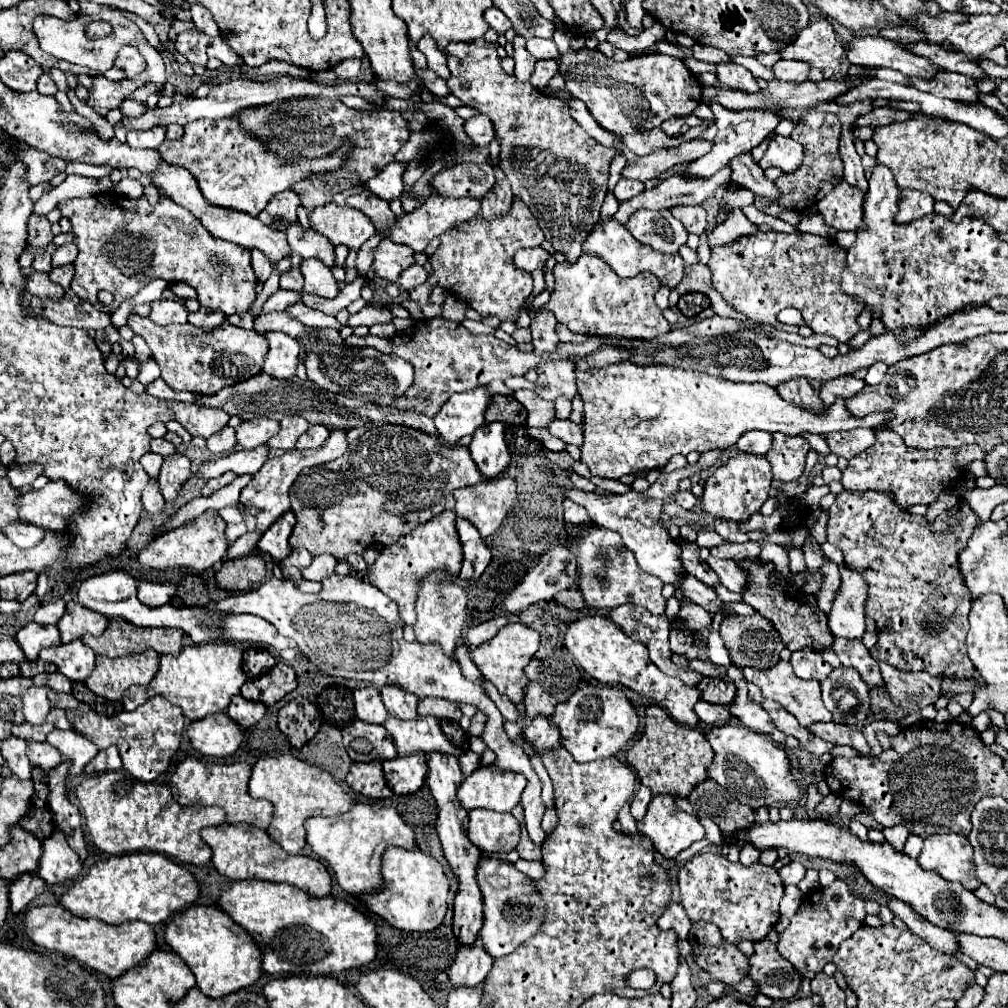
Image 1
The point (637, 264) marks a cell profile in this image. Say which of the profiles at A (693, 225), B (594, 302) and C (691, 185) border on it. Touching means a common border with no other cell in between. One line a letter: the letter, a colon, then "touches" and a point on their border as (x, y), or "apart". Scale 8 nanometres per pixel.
A: apart
B: touches (626, 277)
C: touches (618, 222)

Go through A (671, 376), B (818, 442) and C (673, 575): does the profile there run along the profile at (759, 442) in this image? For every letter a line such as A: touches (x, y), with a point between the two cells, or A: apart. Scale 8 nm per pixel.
A: touches (752, 430)
B: apart
C: apart

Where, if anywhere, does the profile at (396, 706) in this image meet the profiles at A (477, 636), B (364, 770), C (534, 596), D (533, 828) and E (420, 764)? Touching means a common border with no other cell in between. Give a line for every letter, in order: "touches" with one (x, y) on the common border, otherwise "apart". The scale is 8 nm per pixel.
A: apart
B: apart
C: apart
D: touches (401, 688)
E: apart

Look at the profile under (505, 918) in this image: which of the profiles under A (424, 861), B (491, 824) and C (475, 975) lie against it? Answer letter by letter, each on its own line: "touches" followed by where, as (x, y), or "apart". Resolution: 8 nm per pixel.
A: apart
B: touches (492, 855)
C: touches (486, 951)

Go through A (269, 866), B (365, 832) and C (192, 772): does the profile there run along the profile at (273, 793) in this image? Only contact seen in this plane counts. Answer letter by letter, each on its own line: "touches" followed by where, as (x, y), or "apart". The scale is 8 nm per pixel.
A: touches (279, 845)
B: touches (323, 816)
C: touches (260, 799)

